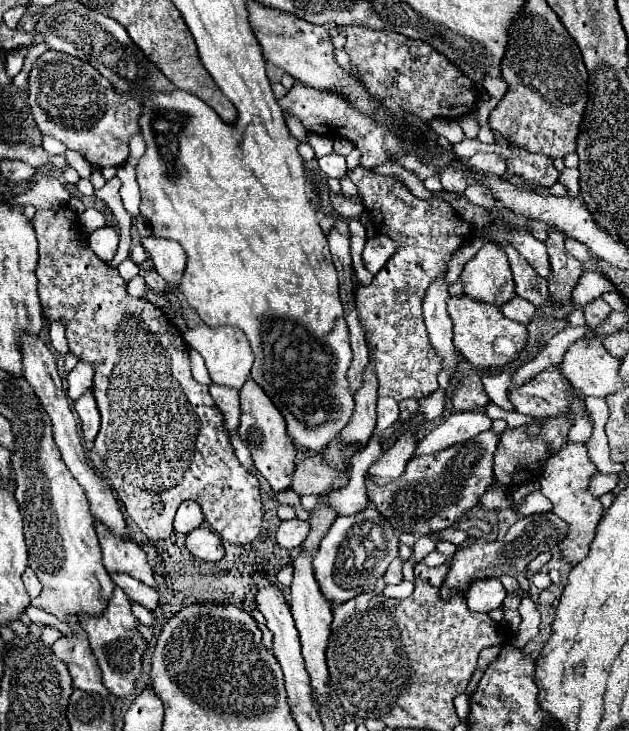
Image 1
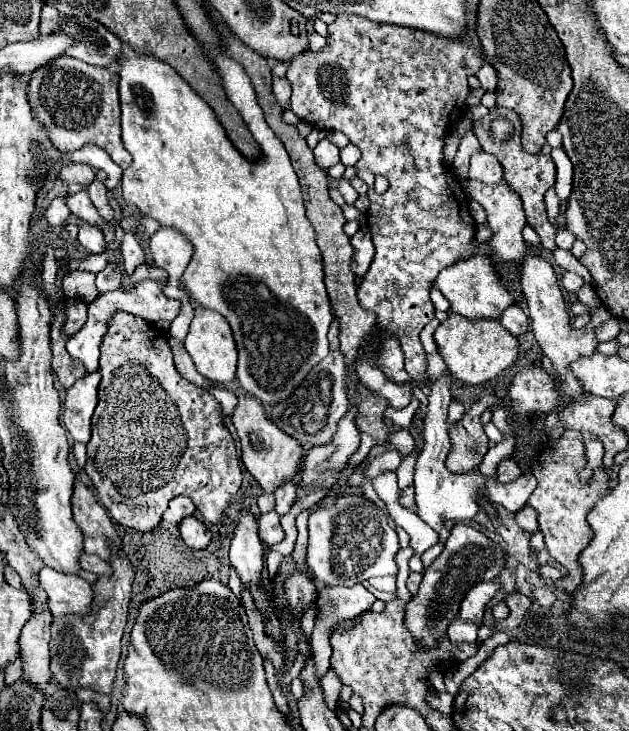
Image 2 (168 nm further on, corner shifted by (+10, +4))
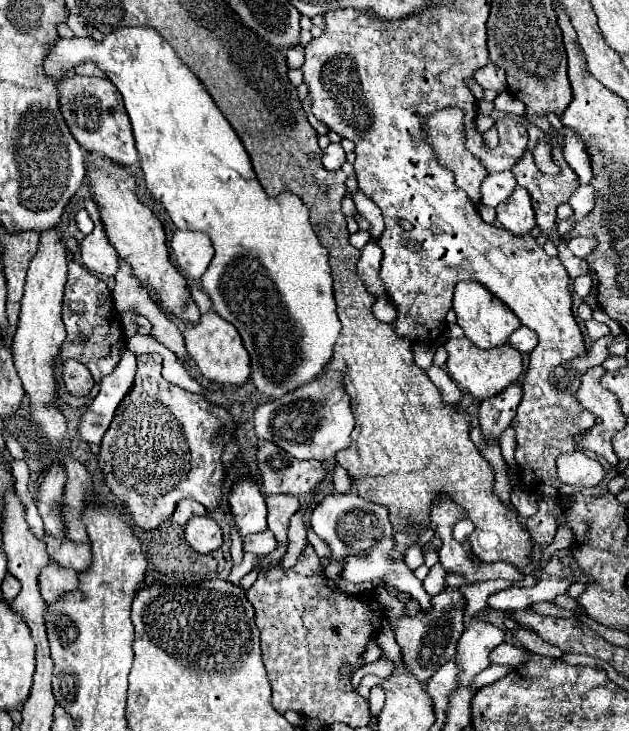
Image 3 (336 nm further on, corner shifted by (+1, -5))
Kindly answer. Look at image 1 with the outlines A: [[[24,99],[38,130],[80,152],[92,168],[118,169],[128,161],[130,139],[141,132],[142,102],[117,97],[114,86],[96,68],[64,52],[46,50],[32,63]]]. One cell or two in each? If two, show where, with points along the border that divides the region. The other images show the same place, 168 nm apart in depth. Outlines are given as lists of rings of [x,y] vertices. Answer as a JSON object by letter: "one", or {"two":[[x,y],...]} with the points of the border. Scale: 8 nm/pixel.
{"A":"one"}

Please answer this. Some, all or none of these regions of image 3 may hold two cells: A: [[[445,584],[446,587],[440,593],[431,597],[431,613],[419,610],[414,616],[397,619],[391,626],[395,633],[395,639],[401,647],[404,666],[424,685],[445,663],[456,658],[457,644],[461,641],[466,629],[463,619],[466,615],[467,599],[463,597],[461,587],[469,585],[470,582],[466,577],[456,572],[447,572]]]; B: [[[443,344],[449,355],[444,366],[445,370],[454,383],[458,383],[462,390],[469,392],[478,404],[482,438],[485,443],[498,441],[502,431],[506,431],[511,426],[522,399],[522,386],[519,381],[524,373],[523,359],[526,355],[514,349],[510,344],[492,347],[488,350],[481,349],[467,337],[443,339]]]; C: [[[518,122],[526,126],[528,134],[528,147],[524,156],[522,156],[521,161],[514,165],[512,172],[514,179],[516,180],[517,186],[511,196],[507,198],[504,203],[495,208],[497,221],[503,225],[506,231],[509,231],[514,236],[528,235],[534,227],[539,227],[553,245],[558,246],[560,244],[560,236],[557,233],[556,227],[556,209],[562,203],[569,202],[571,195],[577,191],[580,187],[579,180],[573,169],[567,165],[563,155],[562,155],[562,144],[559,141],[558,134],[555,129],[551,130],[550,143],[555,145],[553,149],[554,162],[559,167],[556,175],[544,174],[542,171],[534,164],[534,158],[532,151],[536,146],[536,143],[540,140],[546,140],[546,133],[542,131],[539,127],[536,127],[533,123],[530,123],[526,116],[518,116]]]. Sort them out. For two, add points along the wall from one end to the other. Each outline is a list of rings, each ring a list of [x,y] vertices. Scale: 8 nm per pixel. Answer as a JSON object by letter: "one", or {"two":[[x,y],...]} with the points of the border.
{"A":"one","B":{"two":[[518,382],[512,382],[492,396],[484,398],[479,404]]},"C":{"two":[[517,186],[522,186],[528,192],[536,225]]}}

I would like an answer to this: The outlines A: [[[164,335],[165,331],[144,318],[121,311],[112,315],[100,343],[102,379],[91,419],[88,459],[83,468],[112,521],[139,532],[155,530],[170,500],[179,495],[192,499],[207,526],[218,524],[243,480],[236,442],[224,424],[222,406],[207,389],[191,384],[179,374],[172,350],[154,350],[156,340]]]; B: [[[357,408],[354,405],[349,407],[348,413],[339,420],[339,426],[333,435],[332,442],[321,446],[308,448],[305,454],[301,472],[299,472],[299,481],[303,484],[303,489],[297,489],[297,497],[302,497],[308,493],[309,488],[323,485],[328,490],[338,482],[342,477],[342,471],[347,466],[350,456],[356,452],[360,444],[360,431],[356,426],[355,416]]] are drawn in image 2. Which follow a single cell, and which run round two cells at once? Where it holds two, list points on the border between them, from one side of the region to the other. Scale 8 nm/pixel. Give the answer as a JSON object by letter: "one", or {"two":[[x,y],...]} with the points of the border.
{"A":"one","B":"one"}

